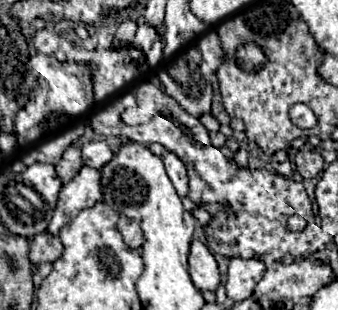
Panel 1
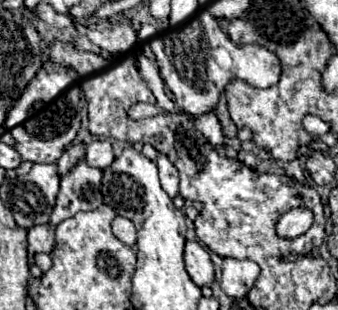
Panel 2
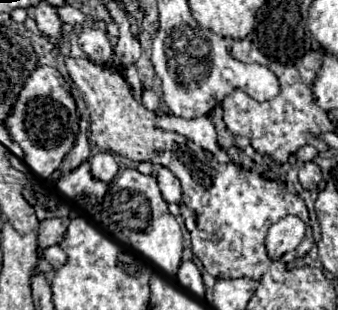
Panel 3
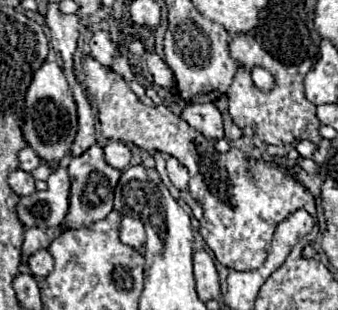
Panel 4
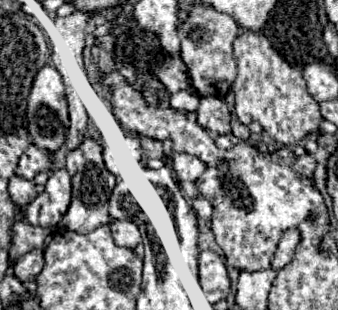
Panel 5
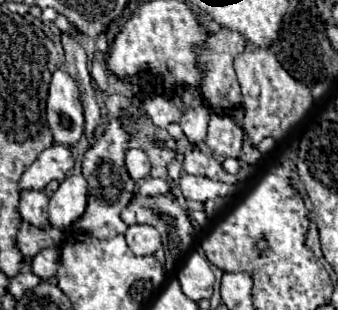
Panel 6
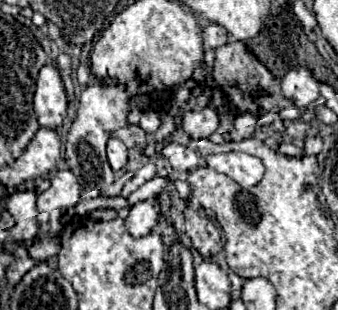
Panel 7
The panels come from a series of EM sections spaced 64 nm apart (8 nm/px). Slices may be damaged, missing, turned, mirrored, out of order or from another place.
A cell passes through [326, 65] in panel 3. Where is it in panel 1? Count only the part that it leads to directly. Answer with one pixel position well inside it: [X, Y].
[334, 72]

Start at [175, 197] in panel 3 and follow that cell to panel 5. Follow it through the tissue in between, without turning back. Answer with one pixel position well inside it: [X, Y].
[189, 167]

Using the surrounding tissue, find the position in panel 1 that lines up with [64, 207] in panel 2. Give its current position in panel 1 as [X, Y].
[65, 209]

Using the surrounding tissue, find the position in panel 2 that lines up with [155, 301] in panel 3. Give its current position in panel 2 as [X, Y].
[136, 305]

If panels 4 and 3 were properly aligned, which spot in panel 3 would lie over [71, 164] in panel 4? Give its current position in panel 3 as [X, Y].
[62, 172]

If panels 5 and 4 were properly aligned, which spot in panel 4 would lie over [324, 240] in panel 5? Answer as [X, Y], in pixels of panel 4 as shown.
[312, 248]

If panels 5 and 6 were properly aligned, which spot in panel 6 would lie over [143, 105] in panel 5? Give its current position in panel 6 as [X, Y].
[149, 121]

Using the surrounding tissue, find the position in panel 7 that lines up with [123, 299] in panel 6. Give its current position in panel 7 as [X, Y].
[117, 282]

